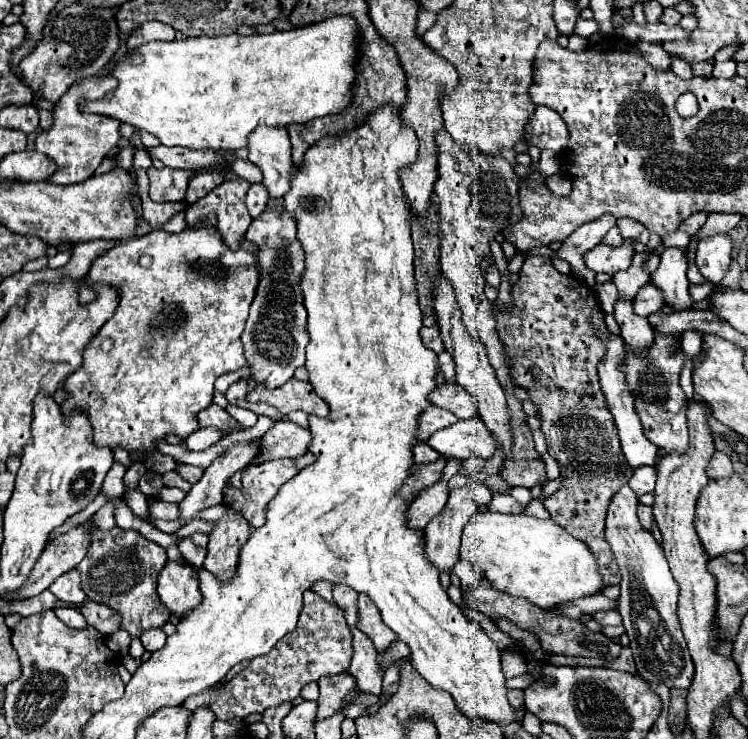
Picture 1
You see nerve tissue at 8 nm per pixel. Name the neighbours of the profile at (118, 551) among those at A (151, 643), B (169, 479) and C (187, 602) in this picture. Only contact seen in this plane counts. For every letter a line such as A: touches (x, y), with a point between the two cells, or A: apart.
A: touches (148, 629)
B: apart
C: touches (157, 592)

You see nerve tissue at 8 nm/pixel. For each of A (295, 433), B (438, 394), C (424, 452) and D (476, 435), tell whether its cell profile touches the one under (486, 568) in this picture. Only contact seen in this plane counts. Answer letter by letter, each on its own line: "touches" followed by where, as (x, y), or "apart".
A: apart
B: apart
C: apart
D: apart

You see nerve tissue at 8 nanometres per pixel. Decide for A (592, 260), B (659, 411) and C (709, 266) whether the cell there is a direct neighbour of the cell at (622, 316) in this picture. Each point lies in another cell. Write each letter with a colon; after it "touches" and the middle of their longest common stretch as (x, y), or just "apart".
A: apart
B: touches (653, 342)
C: apart

